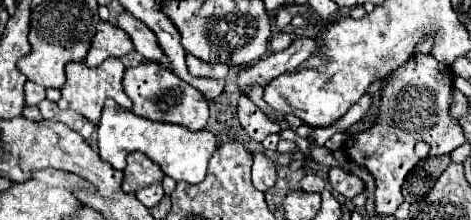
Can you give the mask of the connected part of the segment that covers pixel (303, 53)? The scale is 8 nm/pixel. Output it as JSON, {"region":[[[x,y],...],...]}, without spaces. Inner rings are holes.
{"region":[[[304,36],[302,38],[294,38],[290,48],[286,48],[282,52],[274,52],[268,58],[262,58],[260,62],[240,70],[236,84],[270,120],[276,122],[274,110],[270,110],[264,104],[264,100],[262,100],[264,86],[270,80],[274,80],[276,76],[280,76],[280,74],[284,74],[288,70],[296,70],[314,52],[318,52],[318,44],[312,38],[304,38]]]}

